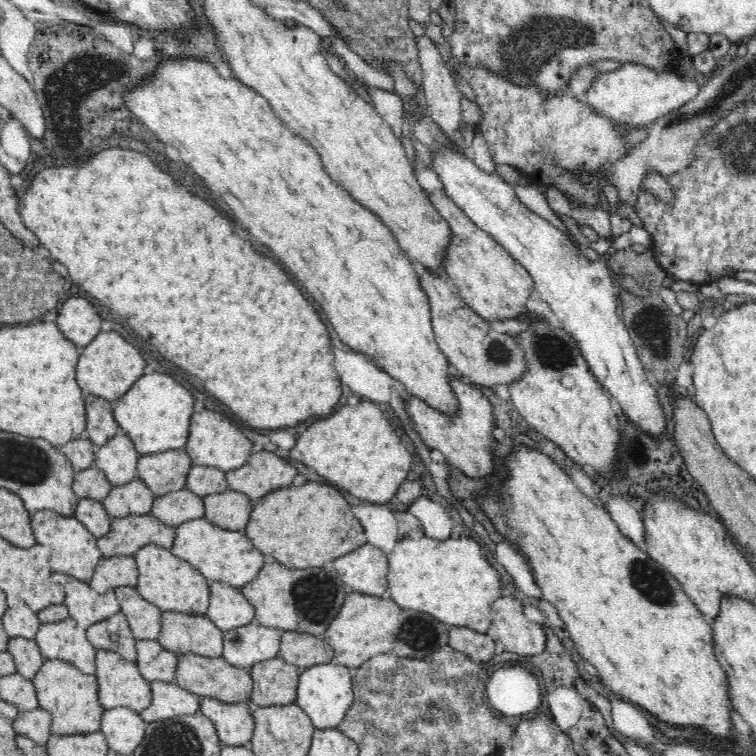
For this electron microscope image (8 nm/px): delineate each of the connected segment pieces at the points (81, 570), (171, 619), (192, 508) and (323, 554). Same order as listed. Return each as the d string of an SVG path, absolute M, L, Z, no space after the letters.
M38 510L29 517L29 524L32 526L33 538L36 542L49 549L49 562L54 570L64 573L82 582L88 583L99 563L104 558L100 549L96 546L95 537L76 518L65 517L52 510Z
M162 611L157 642L177 654L193 652L211 658L221 657L221 633L206 616L178 611Z
M184 488L155 497L150 514L168 526L176 527L185 521L204 517L201 496Z
M308 482L304 486L290 485L273 489L252 502L252 512L243 532L260 552L288 568L320 568L326 562L336 560L336 556L352 552L356 544L368 543L362 525L346 522L346 516L350 514L348 510L350 506L346 498L330 486L316 482Z

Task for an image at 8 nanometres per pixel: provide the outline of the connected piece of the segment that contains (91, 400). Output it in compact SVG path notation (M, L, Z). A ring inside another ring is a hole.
M85 394L85 437L90 439L95 447L106 444L110 437L116 436L118 430L121 430L114 419L113 406L112 402L100 399L99 396Z

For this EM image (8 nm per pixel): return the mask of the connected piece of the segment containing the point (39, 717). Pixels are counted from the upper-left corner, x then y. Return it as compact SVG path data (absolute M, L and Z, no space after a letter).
M44 709L22 710L14 718L12 727L18 735L28 737L38 745L45 746L52 735L49 730L51 720L52 715Z

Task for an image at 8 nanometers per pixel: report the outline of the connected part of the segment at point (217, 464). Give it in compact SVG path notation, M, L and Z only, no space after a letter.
M212 410L196 412L189 418L188 440L185 442L186 452L194 465L219 468L224 473L240 468L252 454L252 442L236 428L230 419Z

